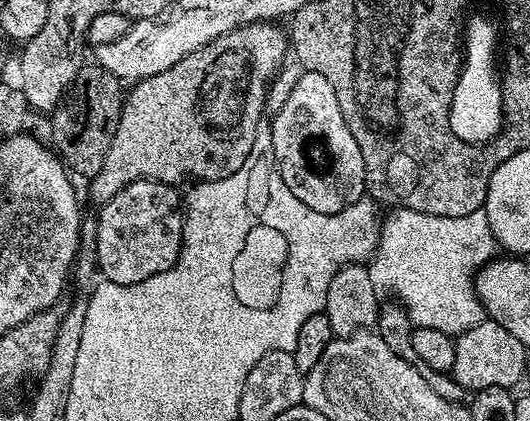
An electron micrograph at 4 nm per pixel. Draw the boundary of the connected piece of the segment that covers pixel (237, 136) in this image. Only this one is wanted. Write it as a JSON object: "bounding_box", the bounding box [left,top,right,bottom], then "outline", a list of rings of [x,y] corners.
{"bounding_box":[89,22,288,206],"outline":[[[263,22],[261,24],[246,24],[243,28],[233,28],[228,34],[208,42],[200,50],[188,54],[182,61],[176,62],[171,69],[164,70],[163,73],[156,74],[154,77],[144,77],[143,80],[137,81],[134,88],[125,93],[124,103],[122,105],[122,117],[120,126],[116,130],[116,138],[112,138],[112,150],[108,150],[108,158],[104,158],[104,166],[100,174],[89,177],[90,196],[95,200],[95,205],[101,206],[107,204],[120,190],[124,190],[126,184],[131,184],[137,180],[155,180],[161,184],[181,185],[181,180],[186,180],[189,176],[195,176],[195,181],[219,180],[228,178],[228,174],[236,174],[240,166],[244,166],[244,158],[252,150],[252,142],[256,138],[256,126],[260,118],[266,112],[266,95],[270,89],[270,84],[275,80],[280,69],[283,67],[282,59],[288,56],[288,36],[285,31],[278,29],[279,25],[274,22]]]}

